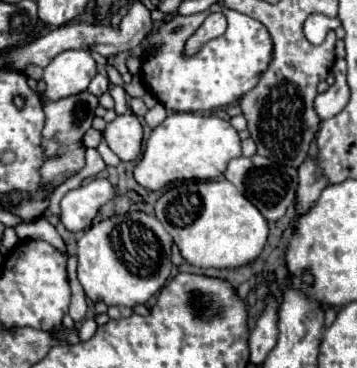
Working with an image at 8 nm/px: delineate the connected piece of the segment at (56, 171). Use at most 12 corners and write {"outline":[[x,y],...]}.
{"outline":[[81,92],[43,106],[41,190],[85,166],[99,100]]}

